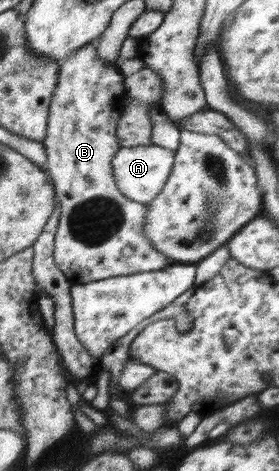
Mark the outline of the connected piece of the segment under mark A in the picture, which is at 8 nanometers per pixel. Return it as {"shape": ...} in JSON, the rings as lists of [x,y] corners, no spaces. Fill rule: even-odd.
{"shape":[[[155,145],[120,147],[112,158],[113,177],[117,189],[131,201],[147,206],[161,193],[171,175],[174,164],[174,150]]]}

